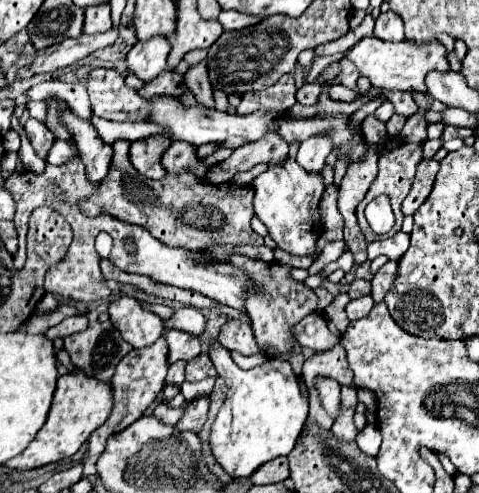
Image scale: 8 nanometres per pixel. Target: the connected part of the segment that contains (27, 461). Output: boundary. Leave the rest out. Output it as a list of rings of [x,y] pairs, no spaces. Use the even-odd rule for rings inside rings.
[[[81,371],[59,377],[57,389],[55,389],[55,395],[51,401],[51,411],[47,415],[45,425],[39,429],[37,437],[29,443],[29,447],[23,453],[19,453],[15,459],[7,461],[5,467],[15,469],[15,471],[25,471],[25,469],[37,469],[37,467],[73,457],[83,447],[87,437],[107,421],[109,413],[111,413],[109,383],[103,383],[97,379],[87,379]]]

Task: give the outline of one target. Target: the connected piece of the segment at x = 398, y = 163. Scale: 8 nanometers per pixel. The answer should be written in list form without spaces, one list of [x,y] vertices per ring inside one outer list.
[[[403,143],[403,145],[399,145],[397,149],[393,149],[391,153],[385,153],[383,157],[379,157],[379,173],[377,173],[377,179],[371,183],[371,187],[369,187],[369,191],[367,191],[367,195],[365,195],[365,199],[363,199],[363,201],[359,203],[359,207],[357,207],[359,227],[361,227],[361,233],[365,235],[365,241],[367,241],[367,243],[373,243],[373,241],[377,241],[377,239],[383,237],[383,235],[377,235],[377,233],[373,233],[373,231],[369,229],[369,223],[367,223],[365,215],[363,215],[367,203],[369,203],[371,199],[379,197],[379,195],[387,195],[387,197],[391,199],[391,207],[393,207],[393,213],[395,213],[395,225],[393,225],[393,229],[391,229],[389,233],[395,235],[395,233],[401,229],[401,221],[403,221],[401,203],[403,203],[403,199],[407,197],[407,191],[411,189],[411,179],[415,177],[415,167],[417,167],[417,163],[419,163],[421,159],[423,159],[423,143]]]

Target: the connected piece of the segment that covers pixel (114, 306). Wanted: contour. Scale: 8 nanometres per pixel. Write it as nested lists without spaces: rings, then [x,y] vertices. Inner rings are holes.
[[[119,297],[109,305],[109,321],[121,333],[121,337],[133,345],[133,349],[147,347],[163,335],[161,317],[145,311],[139,301],[131,297]]]

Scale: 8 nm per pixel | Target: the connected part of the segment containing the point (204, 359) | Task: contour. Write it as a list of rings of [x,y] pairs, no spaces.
[[[207,353],[197,355],[195,359],[187,361],[187,365],[185,365],[185,379],[187,381],[201,381],[205,377],[213,377],[215,379],[215,367],[213,367],[213,363],[211,363]]]

